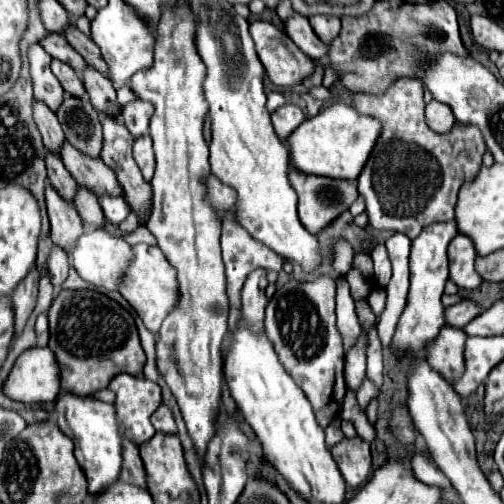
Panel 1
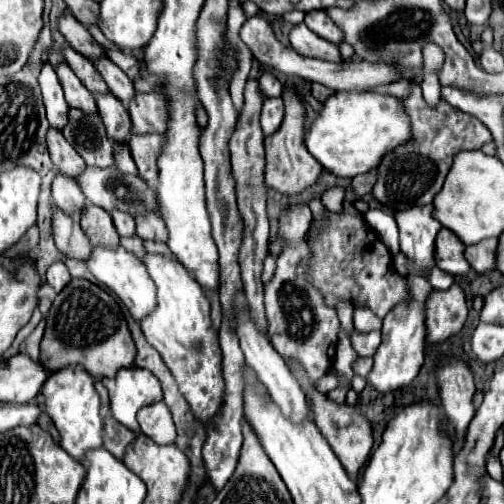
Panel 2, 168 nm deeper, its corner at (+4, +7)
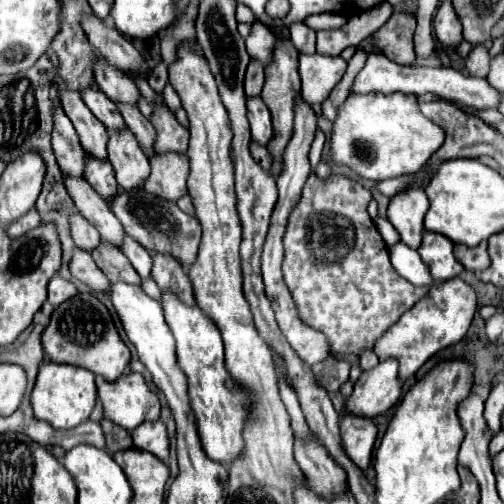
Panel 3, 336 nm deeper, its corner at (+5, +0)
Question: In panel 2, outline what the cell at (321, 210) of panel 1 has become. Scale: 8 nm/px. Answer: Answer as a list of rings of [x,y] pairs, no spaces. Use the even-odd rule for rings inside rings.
[[[283,87],[281,99],[285,101],[285,119],[283,119],[281,127],[277,129],[277,133],[265,137],[265,155],[267,155],[265,183],[271,189],[279,191],[281,195],[287,195],[291,199],[299,199],[303,191],[307,191],[309,187],[317,185],[317,181],[319,181],[319,177],[323,173],[323,167],[305,149],[305,143],[303,143],[305,111],[303,111],[303,105],[301,105],[297,93],[293,89]]]

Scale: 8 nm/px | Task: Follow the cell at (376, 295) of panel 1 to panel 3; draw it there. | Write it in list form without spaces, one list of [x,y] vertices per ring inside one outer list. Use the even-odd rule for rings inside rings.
[[[310,174],[304,184],[302,198],[296,204],[296,210],[292,208],[288,216],[288,228],[284,234],[282,276],[292,294],[300,320],[328,336],[332,354],[360,356],[364,348],[374,348],[374,342],[406,310],[410,310],[420,298],[428,294],[428,286],[412,286],[390,264],[388,248],[366,210],[370,200],[372,192],[356,180],[336,174],[320,180],[316,174]]]

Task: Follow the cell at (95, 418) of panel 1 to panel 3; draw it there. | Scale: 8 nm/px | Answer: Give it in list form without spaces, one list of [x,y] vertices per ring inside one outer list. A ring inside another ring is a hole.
[[[44,360],[40,364],[36,384],[34,384],[32,394],[30,394],[30,404],[32,404],[36,420],[44,420],[56,430],[74,428],[74,426],[78,426],[90,418],[90,412],[96,404],[94,374],[86,368]]]

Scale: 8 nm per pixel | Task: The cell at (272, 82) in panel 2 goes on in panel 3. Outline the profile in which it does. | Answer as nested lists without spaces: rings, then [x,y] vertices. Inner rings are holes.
[[[254,20],[252,22],[252,30],[250,30],[248,38],[246,38],[248,54],[254,56],[254,58],[258,58],[264,64],[270,58],[272,44],[274,44],[274,32],[268,26],[260,24],[260,20]]]

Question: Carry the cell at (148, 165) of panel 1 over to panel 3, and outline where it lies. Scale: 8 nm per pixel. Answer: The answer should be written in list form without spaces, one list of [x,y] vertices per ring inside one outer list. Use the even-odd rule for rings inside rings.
[[[156,154],[150,160],[152,172],[144,184],[146,192],[166,200],[178,200],[186,194],[186,178],[190,172],[190,162],[186,154]]]

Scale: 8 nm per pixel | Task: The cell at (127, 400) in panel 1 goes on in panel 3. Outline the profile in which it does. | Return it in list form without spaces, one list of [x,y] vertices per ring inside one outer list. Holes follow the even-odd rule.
[[[124,374],[114,382],[106,382],[96,376],[98,398],[104,408],[104,418],[132,432],[144,420],[156,420],[160,416],[160,402],[146,386],[142,374]]]

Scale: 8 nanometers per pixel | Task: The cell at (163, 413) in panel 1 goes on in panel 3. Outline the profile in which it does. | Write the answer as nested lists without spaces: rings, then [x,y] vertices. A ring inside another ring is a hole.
[[[156,420],[156,422],[144,422],[132,432],[132,442],[136,450],[146,450],[160,458],[162,462],[168,460],[168,434],[166,426]]]

